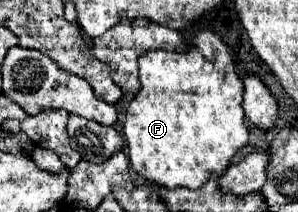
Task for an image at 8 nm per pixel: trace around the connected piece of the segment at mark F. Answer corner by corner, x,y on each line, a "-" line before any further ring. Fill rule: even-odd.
200,30
190,40
188,52
152,50
140,60
140,92
128,104
124,136
128,142
128,158
134,172
146,182
160,188
202,188
210,174
226,174
232,158
248,144
248,128
242,110
242,80
234,70
228,46
212,30

